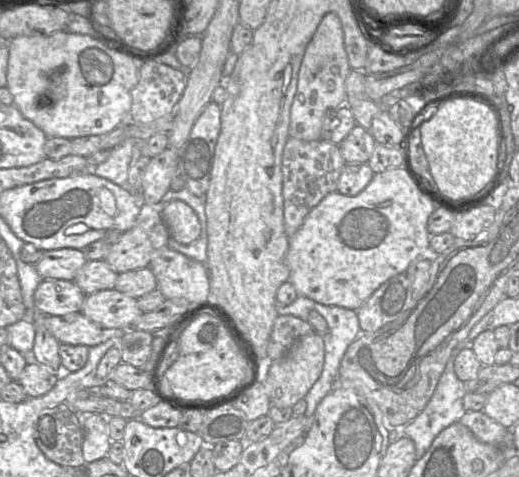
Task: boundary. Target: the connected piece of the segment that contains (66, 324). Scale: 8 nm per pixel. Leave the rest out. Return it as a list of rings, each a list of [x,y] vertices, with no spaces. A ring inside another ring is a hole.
[[[82,313],[47,315],[44,320],[47,330],[62,344],[98,345],[112,336],[121,337],[124,330],[104,330]]]

